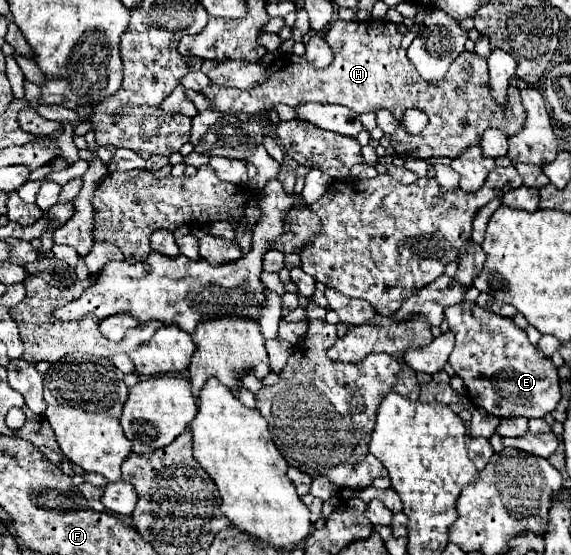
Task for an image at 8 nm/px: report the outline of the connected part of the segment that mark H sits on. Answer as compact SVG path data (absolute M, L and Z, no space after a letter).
M334 19L324 39L334 51L334 63L326 69L314 68L305 57L296 57L290 53L280 53L276 61L268 67L268 79L262 85L256 85L246 91L226 89L210 85L202 95L210 101L214 111L222 113L248 113L250 117L262 115L264 111L274 109L278 103L300 107L304 103L322 103L322 105L344 105L356 113L388 109L394 119L400 123L406 109L420 109L428 115L430 123L420 135L408 135L402 125L390 135L390 145L398 155L410 155L416 159L432 157L450 157L456 159L458 153L466 151L472 145L480 143L482 133L488 127L500 129L506 135L516 135L522 129L526 113L522 111L520 91L516 79L510 81L508 105L498 107L488 89L488 67L486 59L476 53L464 51L450 67L448 75L438 83L426 83L414 65L406 57L406 51L400 47L406 27L384 21L384 19L352 19L342 21Z

